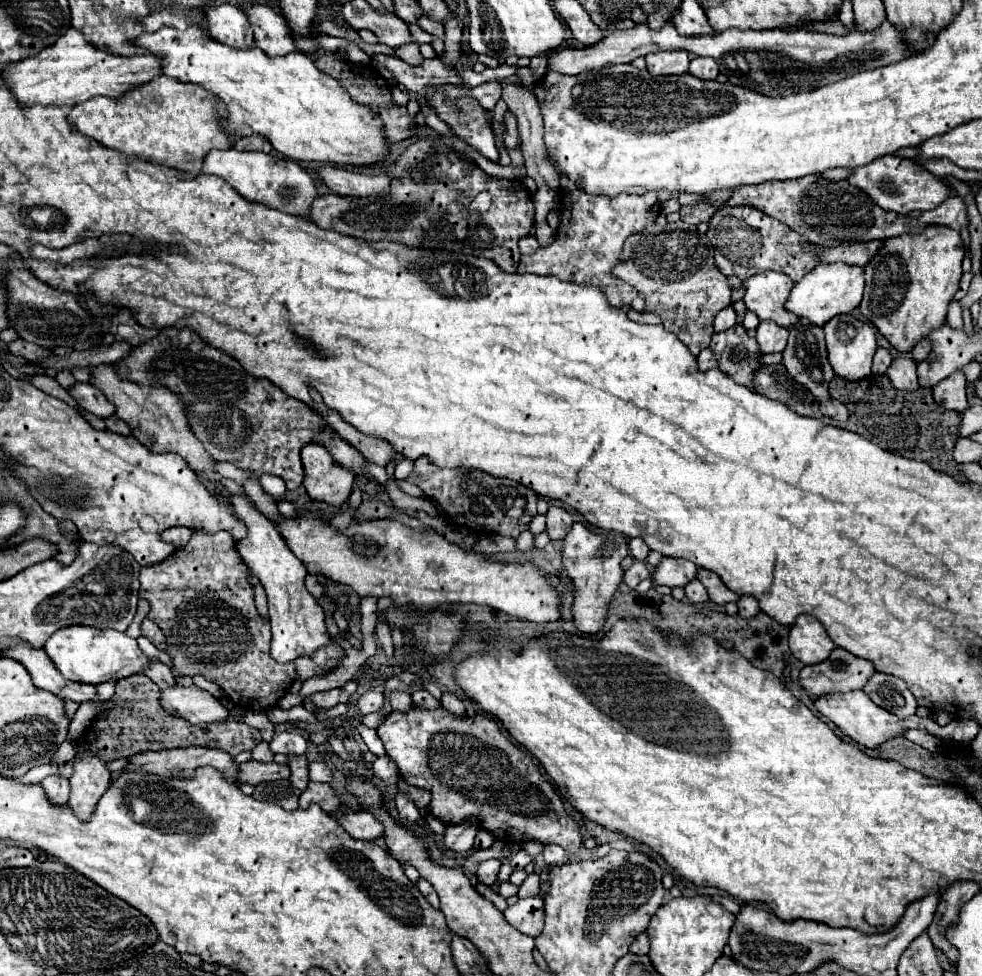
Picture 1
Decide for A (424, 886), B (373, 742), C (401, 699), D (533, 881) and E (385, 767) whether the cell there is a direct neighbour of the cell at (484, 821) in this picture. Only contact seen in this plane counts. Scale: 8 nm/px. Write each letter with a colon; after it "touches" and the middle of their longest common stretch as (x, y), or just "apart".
A: apart
B: touches (381, 741)
C: touches (403, 711)
D: apart
E: touches (394, 764)

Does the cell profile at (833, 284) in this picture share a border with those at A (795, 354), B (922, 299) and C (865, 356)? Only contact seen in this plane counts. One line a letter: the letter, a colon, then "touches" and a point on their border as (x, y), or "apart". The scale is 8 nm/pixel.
A: touches (811, 323)
B: touches (864, 287)
C: touches (833, 317)

